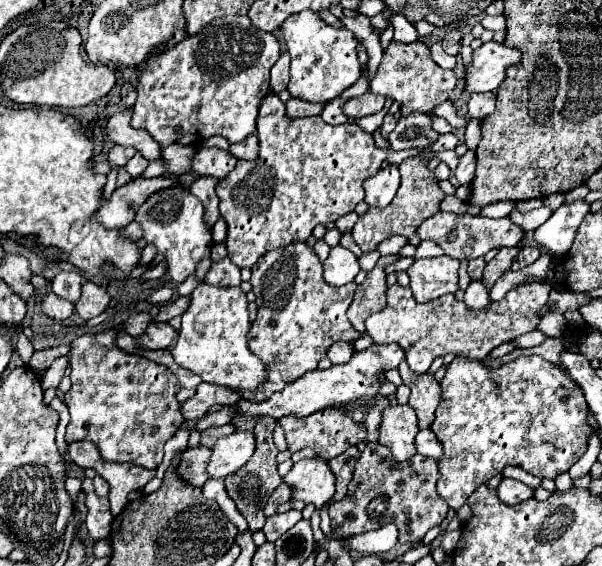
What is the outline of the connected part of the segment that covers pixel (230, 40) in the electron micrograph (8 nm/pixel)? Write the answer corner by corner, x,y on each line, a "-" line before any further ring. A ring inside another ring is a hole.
248,16
216,18
200,34
188,36
182,42
174,44
170,50
152,54
148,58
146,68
140,74
132,126
148,130
162,148
174,142
196,144
202,138
210,138
214,134
224,136
228,142
240,142
248,134
256,132
258,106
270,90
270,68
278,58
280,44
274,34
262,32
252,26
252,20

